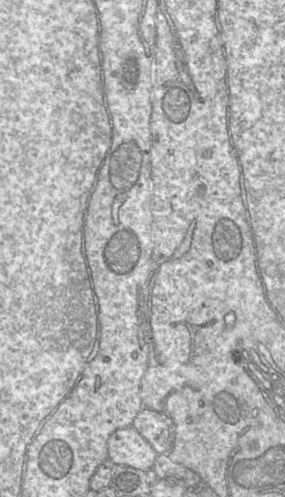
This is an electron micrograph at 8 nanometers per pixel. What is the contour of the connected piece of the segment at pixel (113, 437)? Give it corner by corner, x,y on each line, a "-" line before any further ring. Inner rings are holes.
133,426
115,430
108,438
107,448
108,458
115,464
139,470
152,469
158,455

